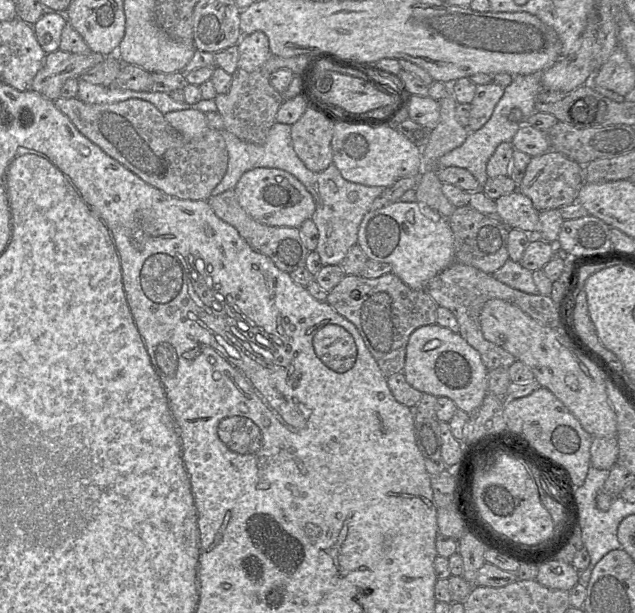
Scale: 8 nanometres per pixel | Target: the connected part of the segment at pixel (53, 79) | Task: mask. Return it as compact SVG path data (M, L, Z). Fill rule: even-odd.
M58 49L48 53L42 67L32 80L30 90L52 101L61 98L61 87L66 80L80 78L85 71L104 59L104 55L96 52L77 54Z

